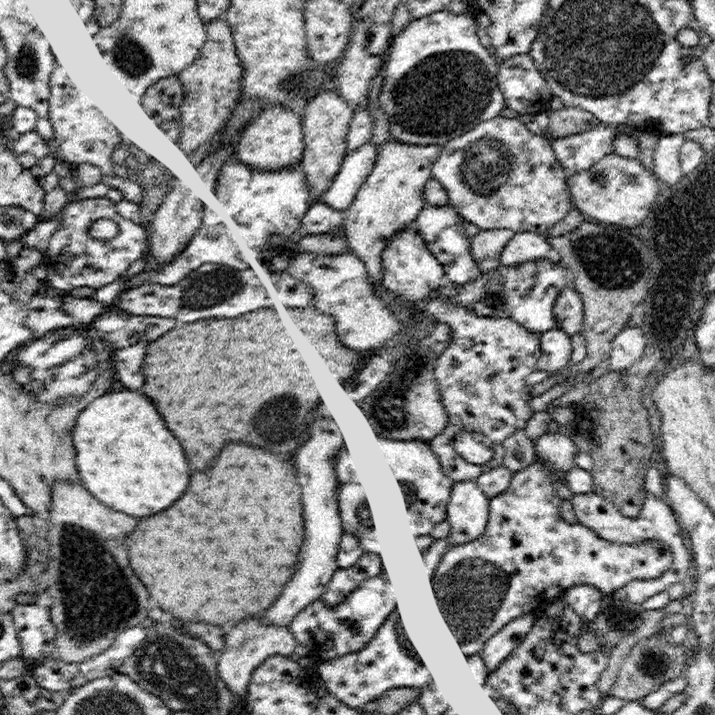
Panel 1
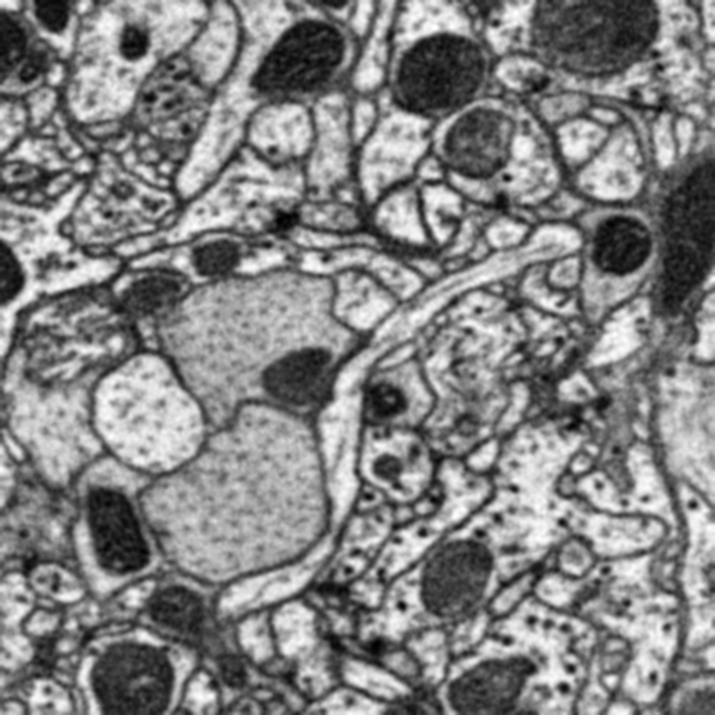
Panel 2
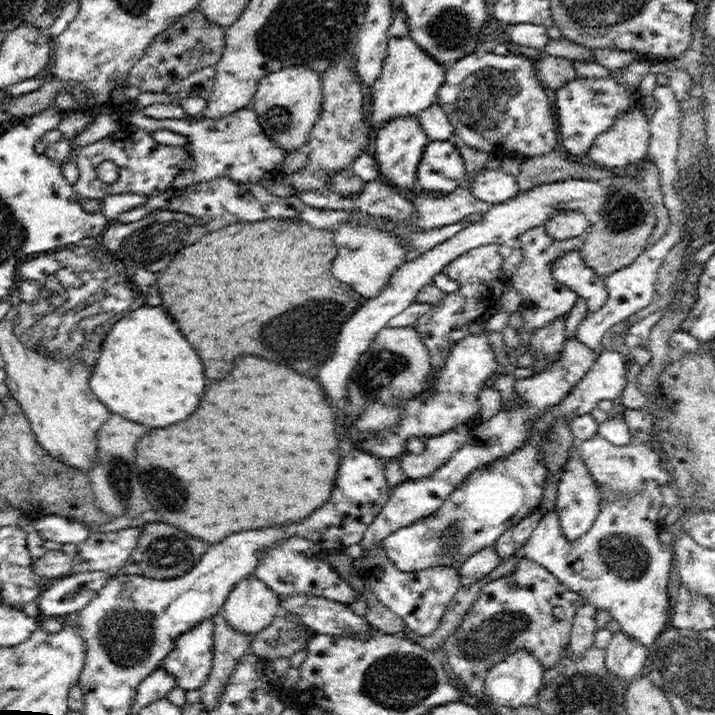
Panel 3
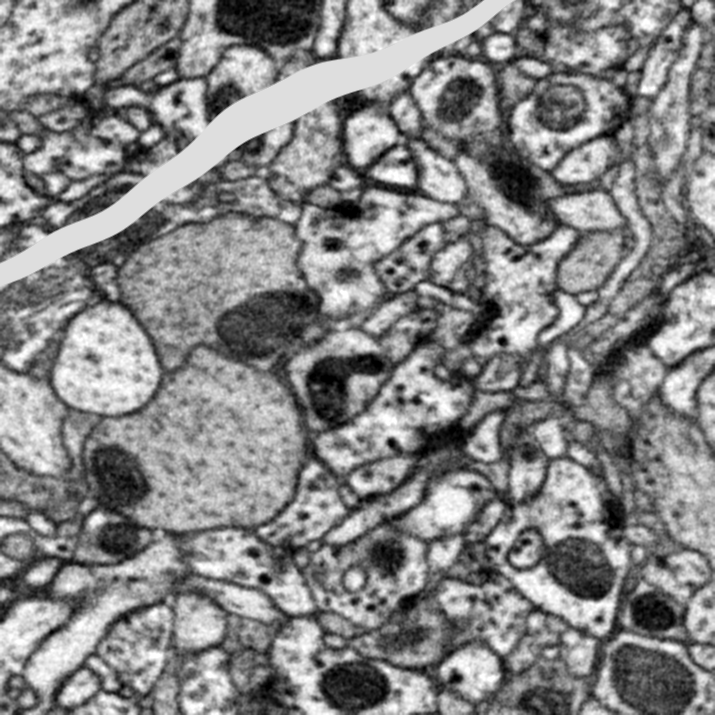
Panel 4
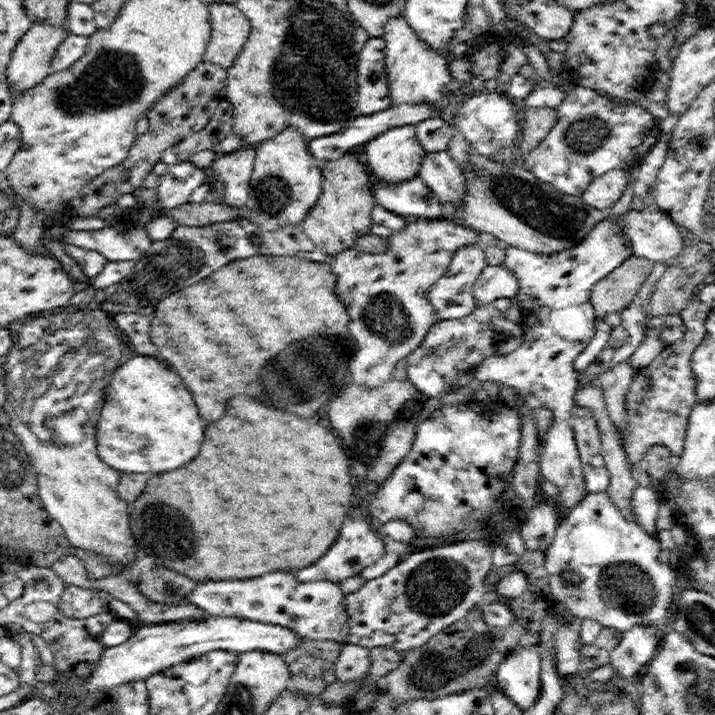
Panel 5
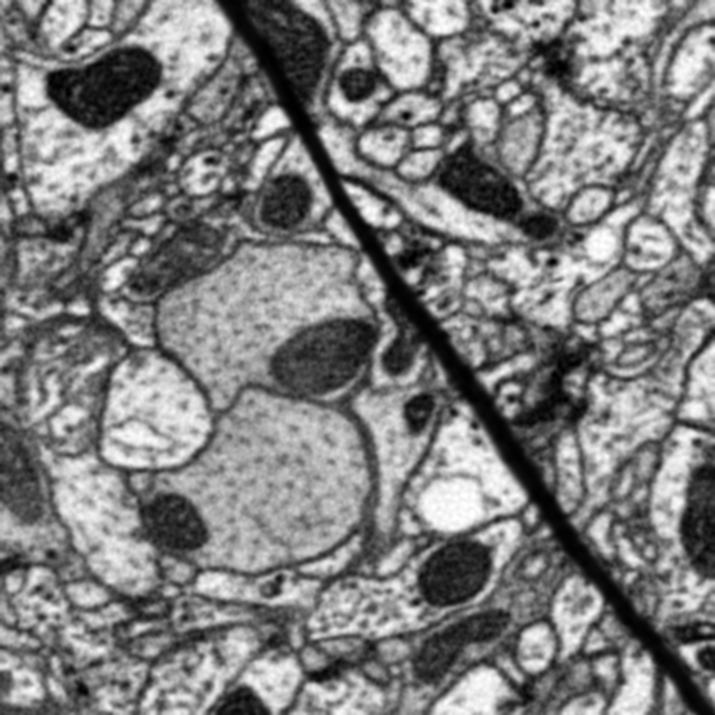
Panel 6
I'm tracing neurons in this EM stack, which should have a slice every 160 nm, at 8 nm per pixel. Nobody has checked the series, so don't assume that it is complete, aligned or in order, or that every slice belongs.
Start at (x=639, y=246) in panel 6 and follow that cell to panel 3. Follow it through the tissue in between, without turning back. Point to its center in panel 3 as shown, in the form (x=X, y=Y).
(x=504, y=224)

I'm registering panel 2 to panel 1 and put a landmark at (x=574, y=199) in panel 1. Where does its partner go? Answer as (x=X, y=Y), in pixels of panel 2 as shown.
(x=571, y=179)

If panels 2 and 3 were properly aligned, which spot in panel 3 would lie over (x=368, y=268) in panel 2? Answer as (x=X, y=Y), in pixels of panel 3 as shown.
(x=371, y=226)

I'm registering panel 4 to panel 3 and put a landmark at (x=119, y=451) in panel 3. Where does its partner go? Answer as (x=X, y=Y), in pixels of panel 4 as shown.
(x=73, y=439)

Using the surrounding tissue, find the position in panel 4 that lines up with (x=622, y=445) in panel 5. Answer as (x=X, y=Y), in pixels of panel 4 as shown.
(x=581, y=420)

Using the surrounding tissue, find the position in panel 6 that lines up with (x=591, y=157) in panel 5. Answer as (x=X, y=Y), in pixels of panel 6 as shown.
(x=582, y=163)

